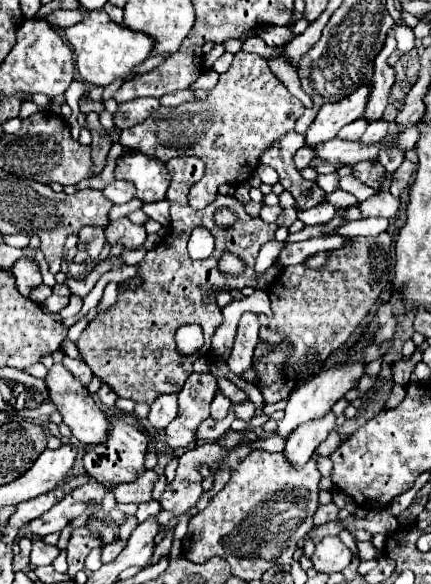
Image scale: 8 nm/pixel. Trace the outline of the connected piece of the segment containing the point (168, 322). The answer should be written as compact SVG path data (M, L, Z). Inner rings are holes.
M176 157L172 161L166 163L170 175L172 175L172 183L170 183L170 189L166 193L166 199L170 201L170 217L172 217L172 223L170 223L170 233L164 237L164 241L154 247L152 251L146 253L146 257L142 259L140 263L140 273L146 283L136 289L136 291L120 291L118 293L118 301L114 307L110 307L104 315L96 315L96 319L84 329L84 333L80 335L78 339L78 349L80 353L84 355L84 361L88 363L88 367L92 369L92 373L96 377L100 377L104 383L108 383L114 393L118 397L126 397L126 399L132 399L136 403L152 403L158 395L162 393L178 393L186 381L186 377L192 373L192 359L190 357L182 357L178 351L176 351L176 343L174 343L174 331L180 327L180 325L186 325L186 323L198 323L202 325L204 329L204 337L206 337L206 343L210 343L216 327L222 323L222 313L216 305L216 295L220 291L230 291L232 287L228 285L230 283L230 277L228 275L222 275L216 267L222 251L232 251L236 255L240 255L240 259L244 259L244 263L248 265L246 273L238 277L238 289L244 289L246 286L251 286L257 289L266 290L272 282L276 281L276 277L280 275L282 271L282 265L280 263L274 263L268 271L264 273L256 273L254 271L254 263L256 263L256 257L258 257L258 251L264 243L268 243L270 239L274 239L274 233L278 229L276 223L266 223L262 221L260 217L250 217L246 211L244 211L244 203L240 203L236 197L230 197L230 195L218 195L214 203L210 203L206 209L202 211L194 211L190 205L188 205L188 191L190 187L200 179L200 173L204 169L204 161L198 159L198 157ZM218 207L230 207L236 215L238 215L238 221L232 229L222 229L218 225L212 225L208 227L210 233L214 235L216 239L216 249L214 253L208 257L208 259L202 259L202 261L192 261L188 251L186 251L186 243L188 243L188 237L190 237L190 223L214 223L212 221L212 213L218 209Z

